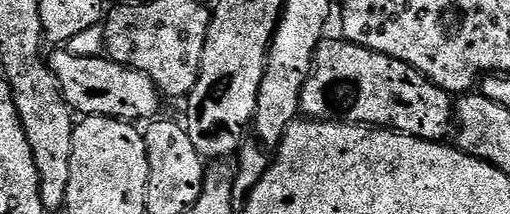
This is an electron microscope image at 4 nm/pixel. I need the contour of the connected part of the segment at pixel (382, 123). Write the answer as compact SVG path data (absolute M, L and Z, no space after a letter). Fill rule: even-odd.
M323 39L314 56L314 72L304 83L301 112L310 119L322 119L326 113L326 92L333 85L347 81L358 88L358 98L350 113L360 125L392 129L395 133L407 133L425 141L445 142L451 136L456 121L456 101L435 81L425 77L416 67L395 57L360 47L345 39Z

